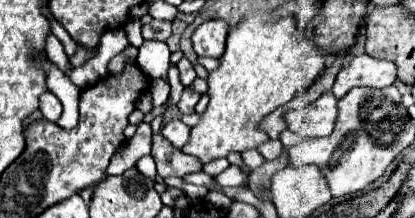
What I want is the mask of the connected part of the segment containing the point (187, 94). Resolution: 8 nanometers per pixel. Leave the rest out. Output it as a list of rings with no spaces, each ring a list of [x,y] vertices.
[[[185,88],[185,90],[183,90],[183,96],[181,96],[181,102],[177,104],[177,108],[181,110],[181,114],[193,114],[199,98],[201,98],[201,96],[199,96],[197,92],[193,92],[191,88]]]

